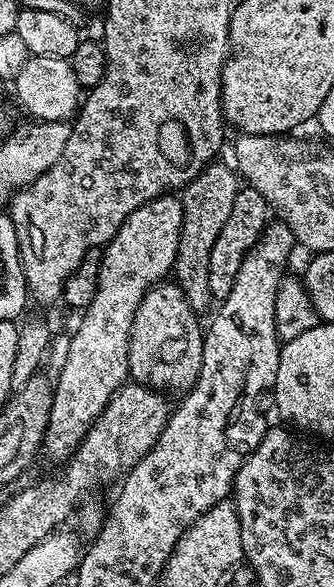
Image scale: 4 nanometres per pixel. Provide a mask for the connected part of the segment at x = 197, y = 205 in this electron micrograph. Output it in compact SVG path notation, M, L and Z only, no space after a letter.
M218 164L205 165L200 175L196 175L196 179L188 182L186 188L180 193L182 226L172 277L184 291L188 303L195 311L211 308L212 298L208 291L208 263L212 256L212 243L216 243L216 238L220 236L220 230L224 228L224 222L228 220L228 215L232 212L232 203L240 188L239 174L229 164L228 166Z

